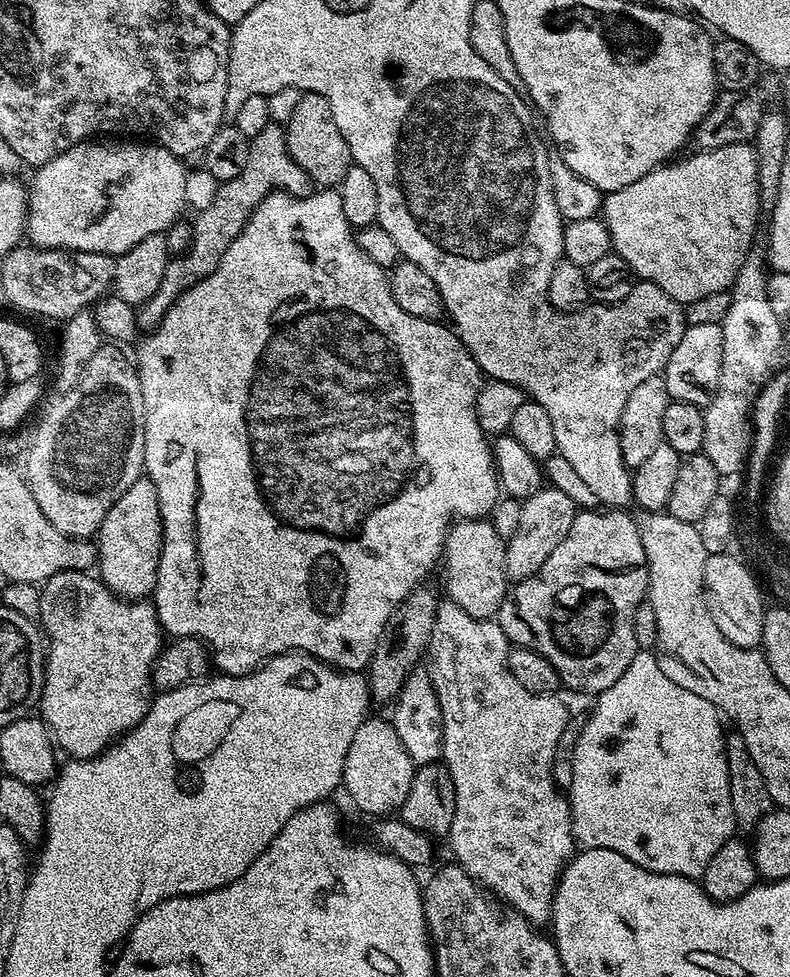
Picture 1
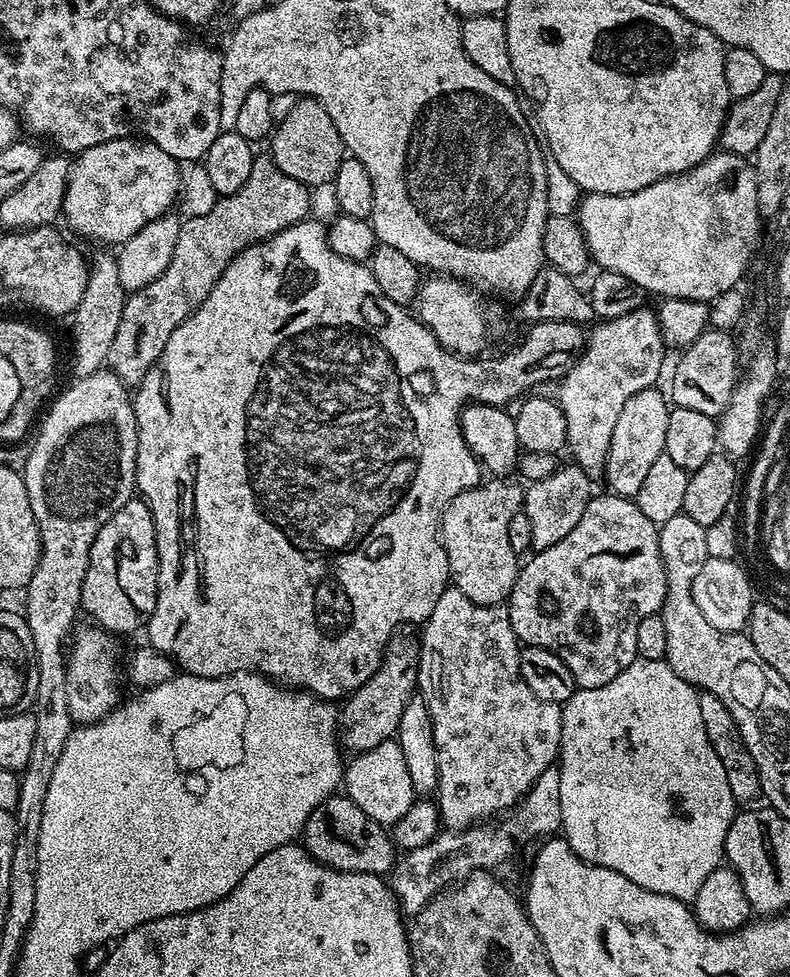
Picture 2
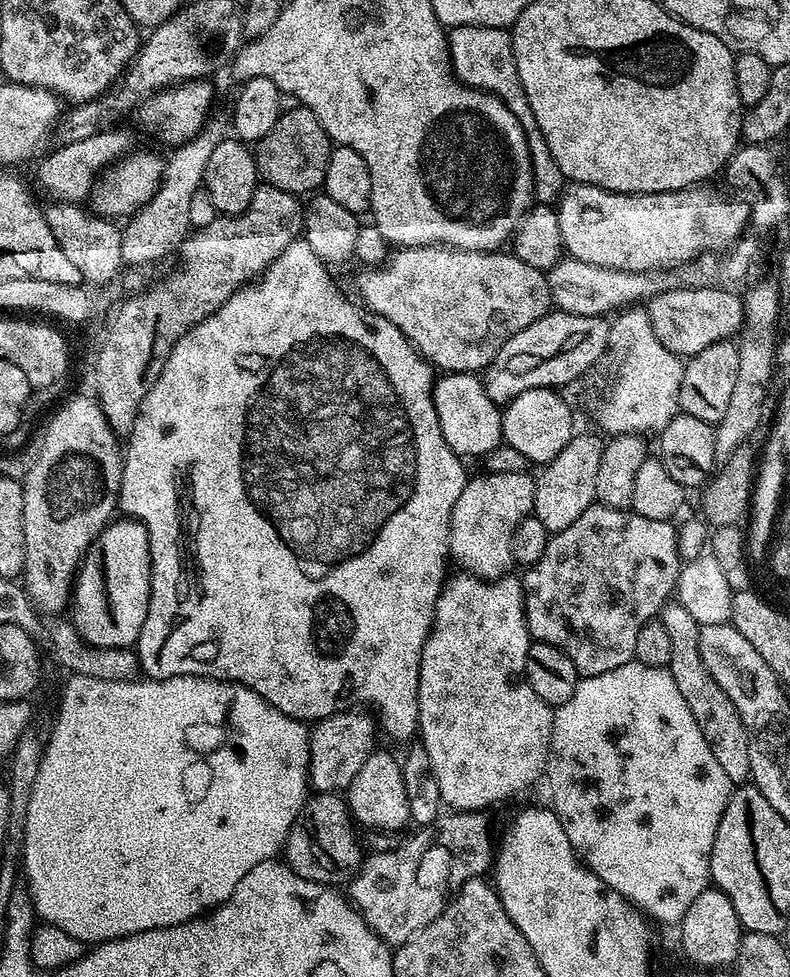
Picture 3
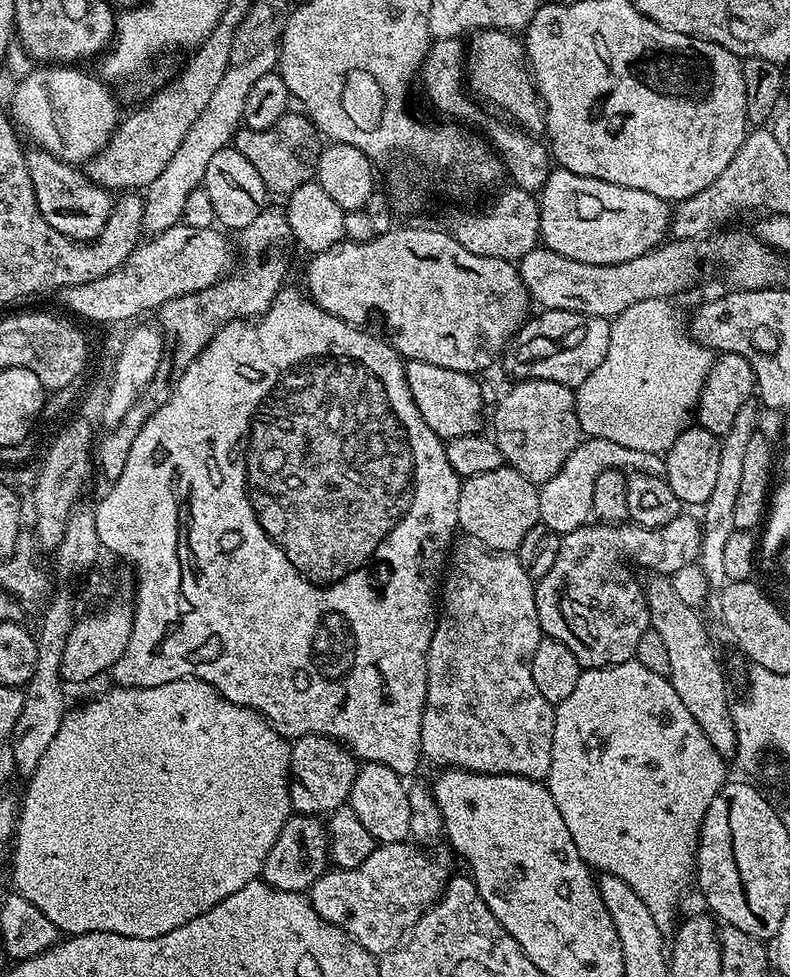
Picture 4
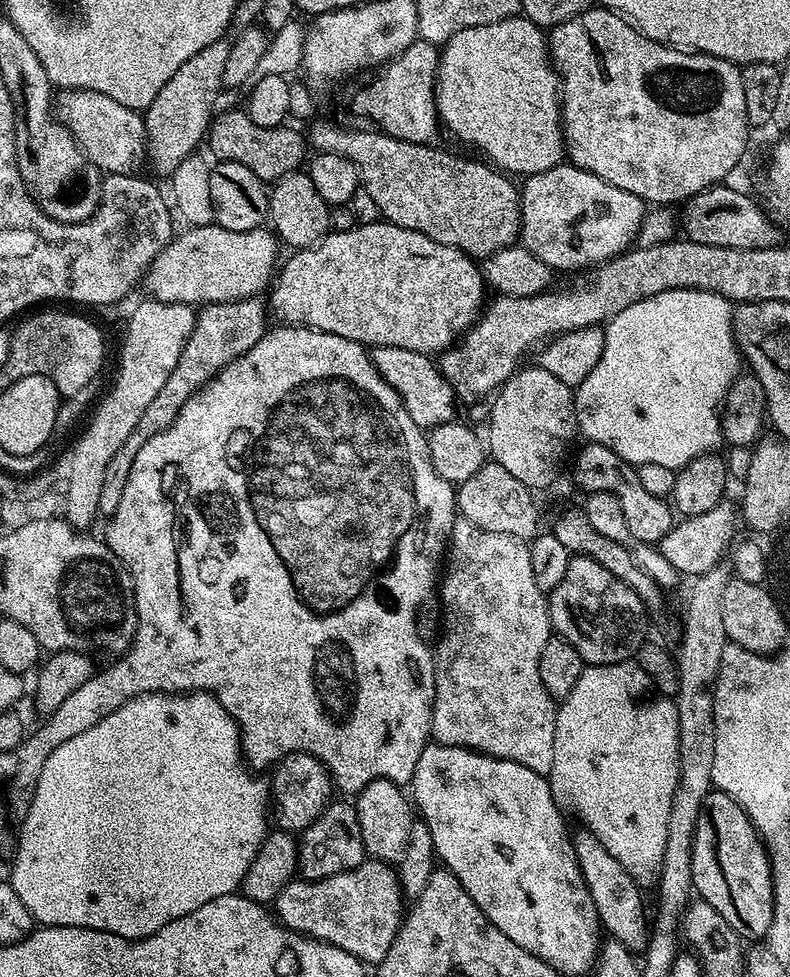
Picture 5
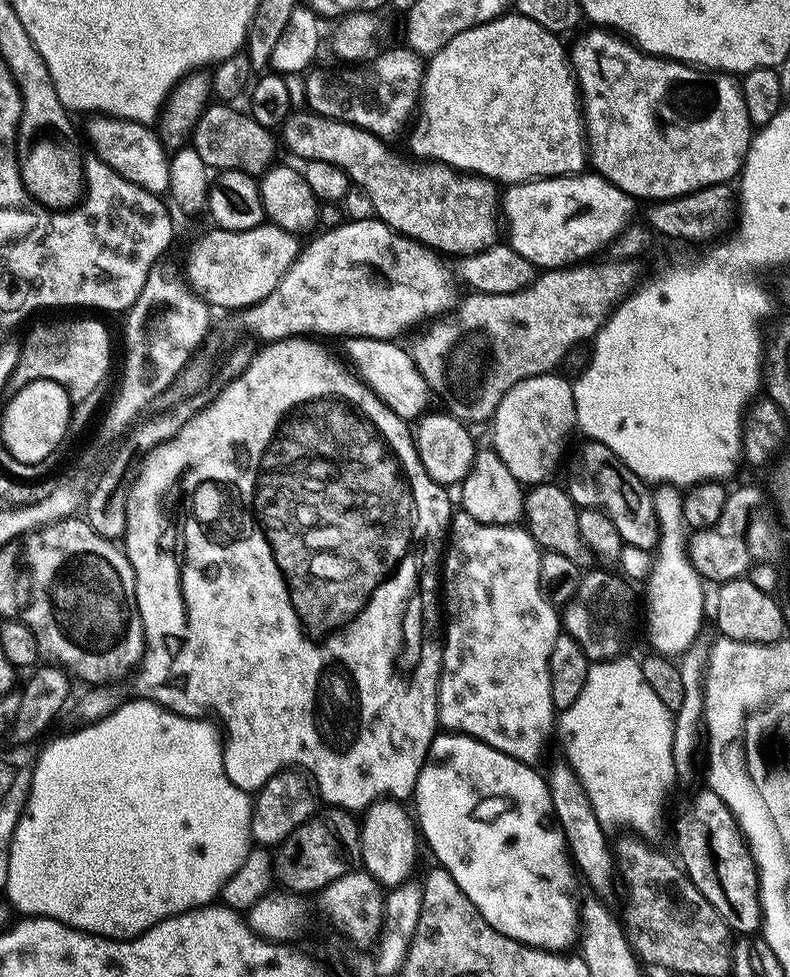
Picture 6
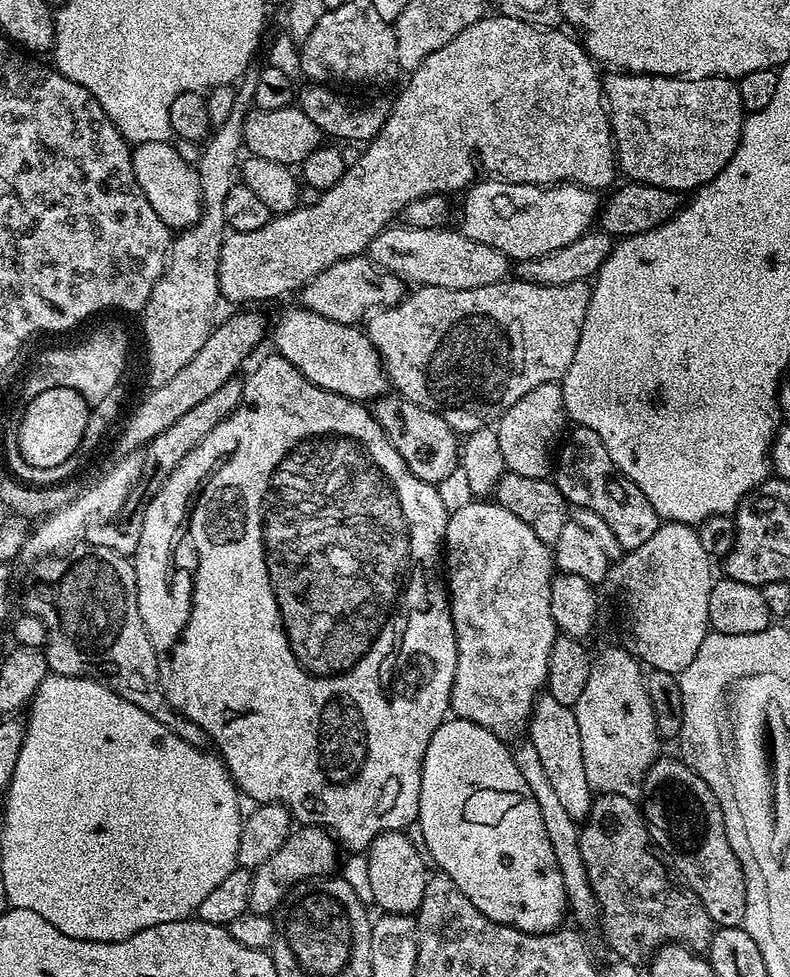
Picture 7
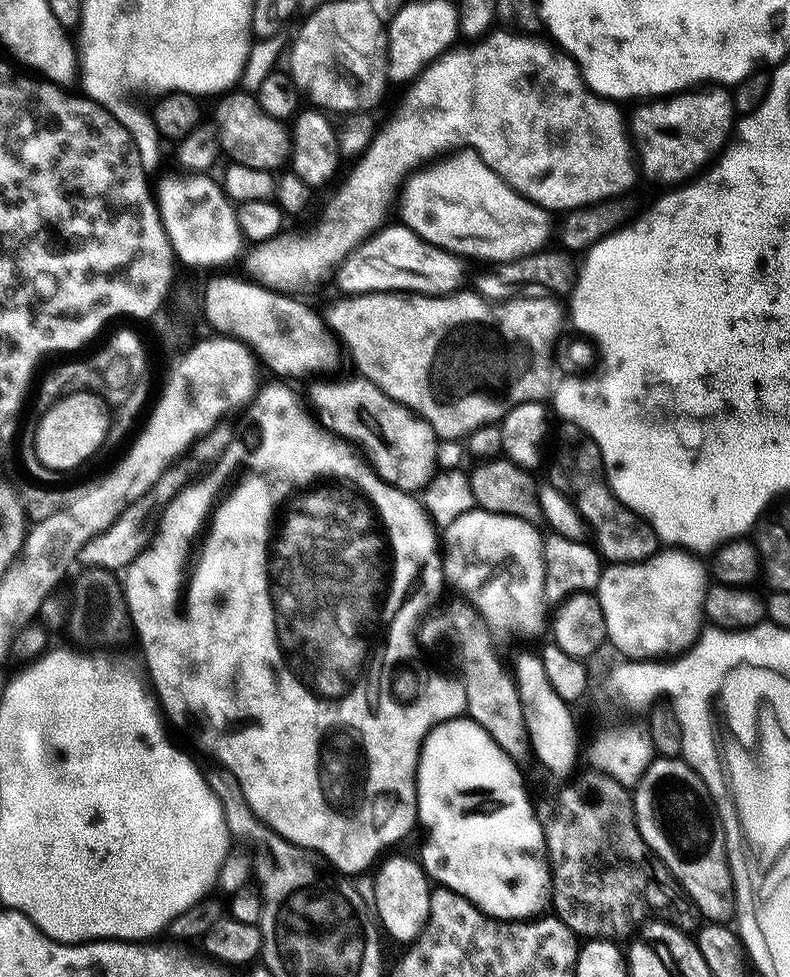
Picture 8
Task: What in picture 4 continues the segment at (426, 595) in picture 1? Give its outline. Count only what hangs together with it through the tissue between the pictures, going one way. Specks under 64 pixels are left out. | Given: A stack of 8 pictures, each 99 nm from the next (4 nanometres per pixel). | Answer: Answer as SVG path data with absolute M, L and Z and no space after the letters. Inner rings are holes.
M297 736L291 741L290 776L295 786L289 787L290 802L293 813L301 816L319 816L332 813L338 806L347 804L348 795L354 786L354 778L358 771L358 761L339 740L330 736Z

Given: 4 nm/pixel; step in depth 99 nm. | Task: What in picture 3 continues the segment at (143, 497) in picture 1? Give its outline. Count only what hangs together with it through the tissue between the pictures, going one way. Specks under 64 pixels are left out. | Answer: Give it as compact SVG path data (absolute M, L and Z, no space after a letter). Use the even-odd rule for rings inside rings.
M131 518L113 519L92 542L72 589L70 613L75 635L98 648L132 648L140 636L152 593L152 559L146 526Z

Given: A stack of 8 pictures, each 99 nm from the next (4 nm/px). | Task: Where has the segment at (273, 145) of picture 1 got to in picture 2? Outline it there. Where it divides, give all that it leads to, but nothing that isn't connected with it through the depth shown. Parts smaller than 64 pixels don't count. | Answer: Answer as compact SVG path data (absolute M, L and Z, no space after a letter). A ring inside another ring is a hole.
M257 155L250 166L250 178L238 190L229 196L217 199L212 210L201 216L188 216L178 230L178 243L174 245L174 258L170 258L170 266L150 282L150 286L142 286L142 290L131 293L122 306L122 318L118 322L118 331L114 333L114 342L110 346L106 364L114 375L125 386L138 386L146 378L146 374L160 361L162 350L166 350L166 342L170 342L170 334L186 322L186 318L202 306L202 302L214 290L218 278L226 270L226 266L239 252L252 244L269 240L274 234L297 224L299 220L309 219L312 208L312 196L309 185L290 178L290 174L282 174L272 161L271 155Z

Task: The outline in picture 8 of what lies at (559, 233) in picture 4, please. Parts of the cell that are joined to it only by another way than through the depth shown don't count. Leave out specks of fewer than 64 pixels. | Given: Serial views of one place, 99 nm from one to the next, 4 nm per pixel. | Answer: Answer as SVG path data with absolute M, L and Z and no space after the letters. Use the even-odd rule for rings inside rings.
M457 150L437 162L431 163L423 170L417 170L408 177L406 183L403 185L402 191L398 196L398 212L400 208L399 219L402 221L404 227L414 230L414 234L421 236L426 242L430 242L434 246L438 246L447 252L453 252L456 256L461 258L469 258L473 256L476 260L492 260L491 262L503 262L505 260L517 260L523 256L529 256L535 252L541 251L545 247L544 244L548 240L548 235L553 235L554 232L554 216L548 209L538 206L534 202L530 202L525 196L520 196L511 188L501 176L494 170L490 170L490 166L486 166L484 159L471 150Z

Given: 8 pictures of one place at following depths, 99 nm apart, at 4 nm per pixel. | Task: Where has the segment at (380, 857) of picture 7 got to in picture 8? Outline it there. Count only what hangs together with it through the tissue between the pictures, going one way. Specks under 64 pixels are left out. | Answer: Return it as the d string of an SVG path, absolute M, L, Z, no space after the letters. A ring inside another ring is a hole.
M391 856L381 859L375 869L376 881L372 884L373 901L371 900L374 905L374 916L385 933L388 931L396 940L411 942L416 939L416 935L422 931L428 921L433 885L428 879L428 873L420 865L419 859Z

